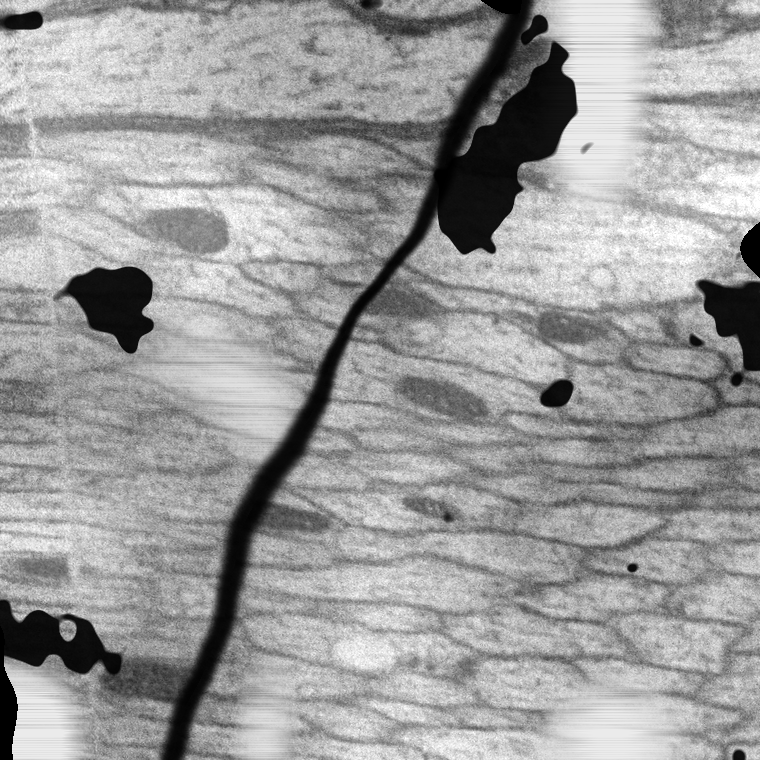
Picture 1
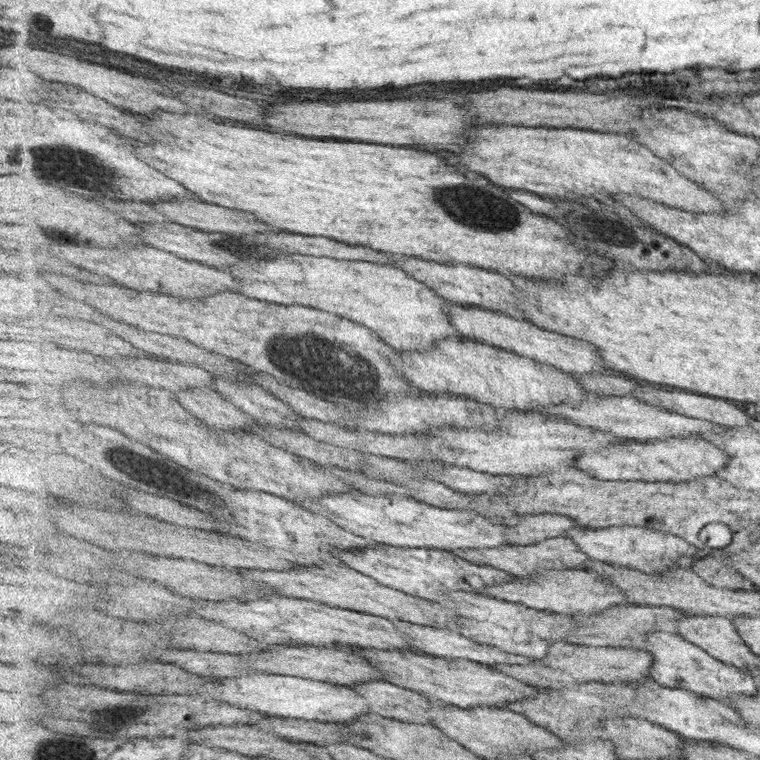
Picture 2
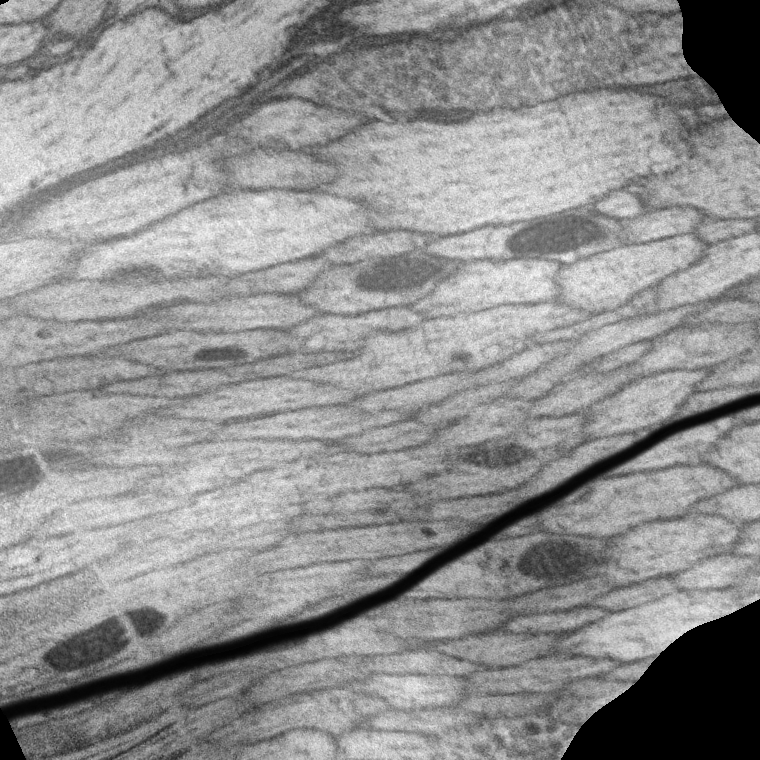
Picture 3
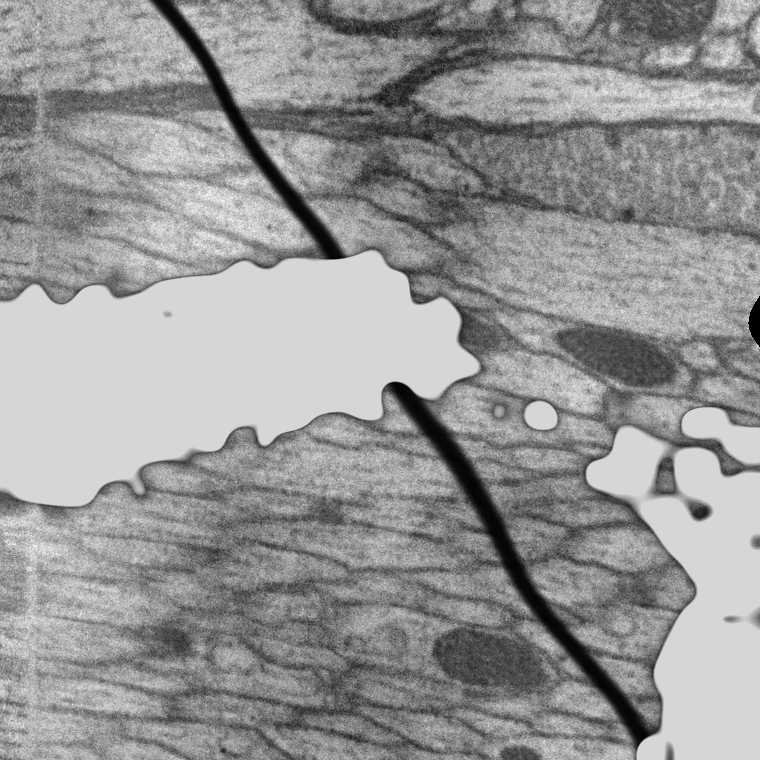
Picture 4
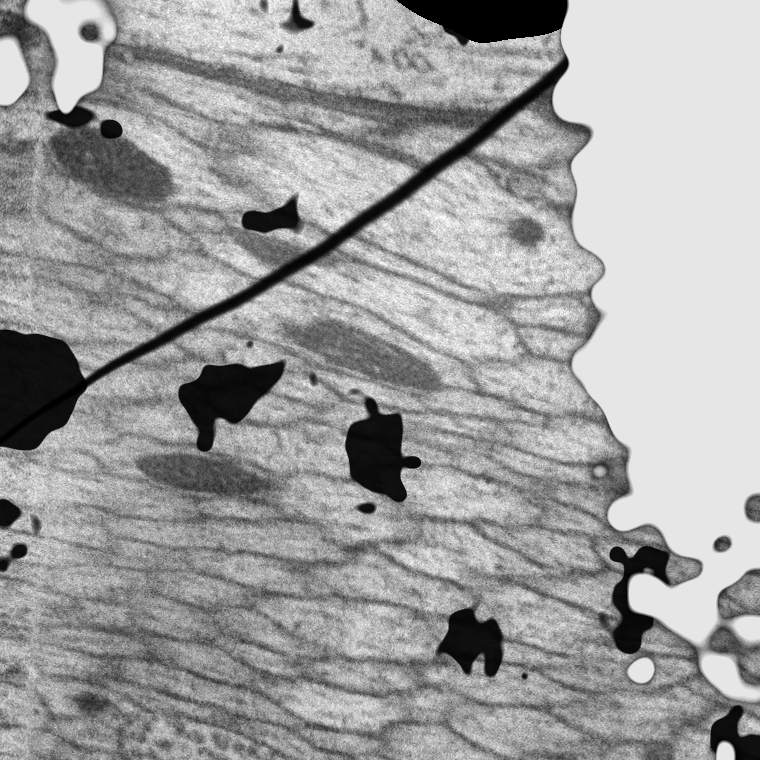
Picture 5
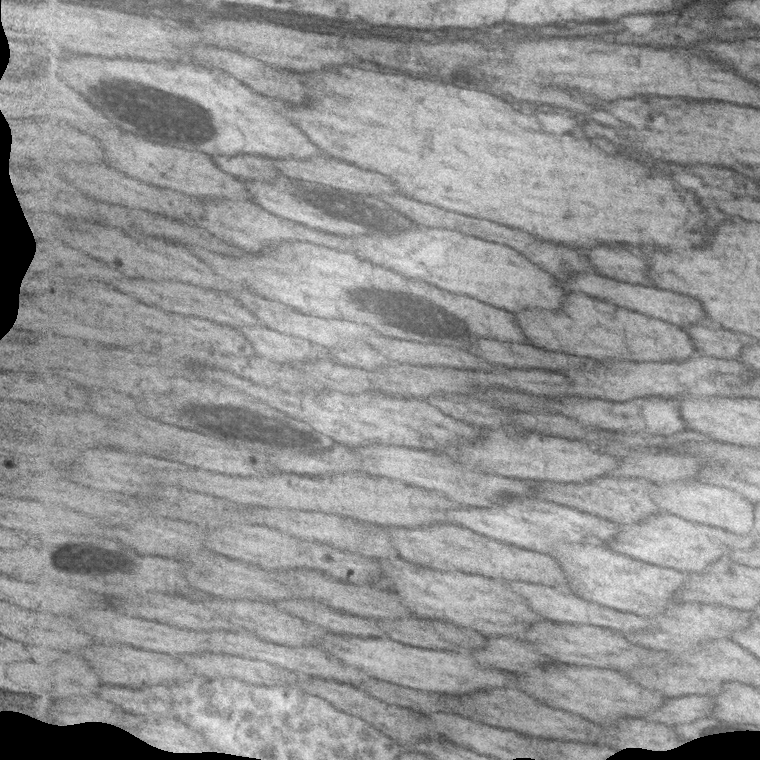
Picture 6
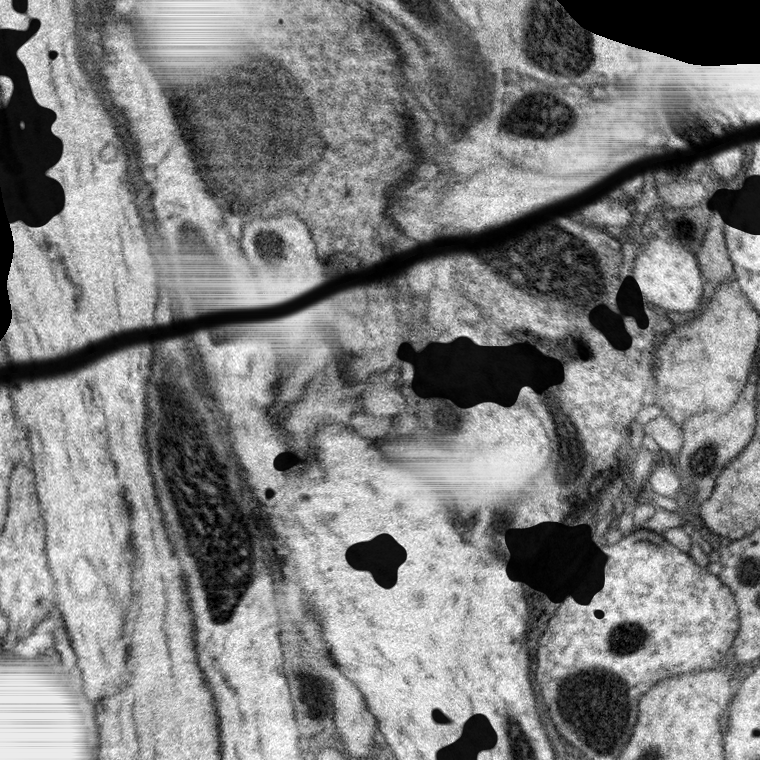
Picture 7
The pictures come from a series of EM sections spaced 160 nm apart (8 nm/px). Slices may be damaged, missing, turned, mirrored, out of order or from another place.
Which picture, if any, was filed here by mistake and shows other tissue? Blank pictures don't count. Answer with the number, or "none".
7

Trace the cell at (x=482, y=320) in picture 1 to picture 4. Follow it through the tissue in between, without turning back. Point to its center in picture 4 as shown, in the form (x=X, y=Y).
(x=546, y=379)

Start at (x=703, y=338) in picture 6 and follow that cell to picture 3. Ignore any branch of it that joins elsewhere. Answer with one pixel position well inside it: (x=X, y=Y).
(x=714, y=230)

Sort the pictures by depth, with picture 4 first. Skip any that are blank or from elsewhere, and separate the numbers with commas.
4, 3, 1, 6, 5, 2

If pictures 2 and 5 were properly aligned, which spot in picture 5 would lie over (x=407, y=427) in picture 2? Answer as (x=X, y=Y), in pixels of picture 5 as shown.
(x=425, y=398)

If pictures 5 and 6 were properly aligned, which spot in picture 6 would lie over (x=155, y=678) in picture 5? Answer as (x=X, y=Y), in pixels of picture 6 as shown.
(x=168, y=630)

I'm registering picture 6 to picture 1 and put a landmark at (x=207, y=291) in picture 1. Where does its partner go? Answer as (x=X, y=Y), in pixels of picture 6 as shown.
(x=204, y=183)

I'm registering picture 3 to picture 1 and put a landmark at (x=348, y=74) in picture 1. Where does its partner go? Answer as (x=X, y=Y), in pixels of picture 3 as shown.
(x=192, y=58)

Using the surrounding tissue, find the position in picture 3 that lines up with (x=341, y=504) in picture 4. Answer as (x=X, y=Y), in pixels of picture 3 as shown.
(x=381, y=508)

